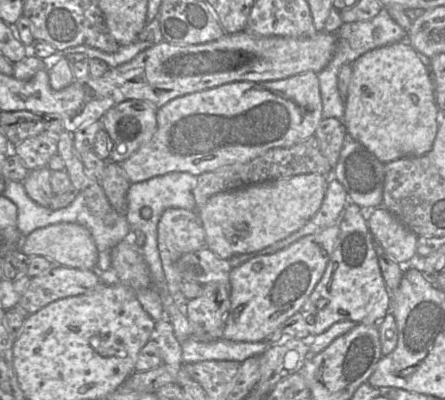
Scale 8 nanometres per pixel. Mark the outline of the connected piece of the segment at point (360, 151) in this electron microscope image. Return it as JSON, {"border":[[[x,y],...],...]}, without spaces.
{"border":[[[347,134],[341,149],[337,164],[334,166],[332,176],[329,178],[328,187],[318,212],[310,221],[298,231],[287,238],[280,240],[273,245],[260,251],[237,255],[229,259],[230,266],[236,268],[258,256],[274,254],[295,243],[299,239],[321,232],[322,230],[338,223],[349,202],[356,204],[365,212],[383,207],[383,187],[384,187],[384,163],[379,161],[362,144],[354,140]]]}

